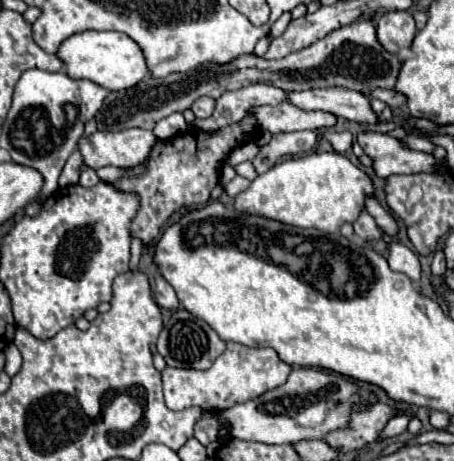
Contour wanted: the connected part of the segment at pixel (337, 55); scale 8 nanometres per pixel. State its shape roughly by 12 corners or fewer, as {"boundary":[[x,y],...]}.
{"boundary":[[369,21],[279,61],[145,77],[109,93],[99,131],[153,129],[197,97],[253,83],[285,91],[393,89],[401,61]]}

